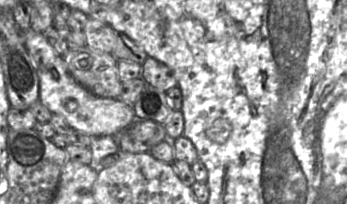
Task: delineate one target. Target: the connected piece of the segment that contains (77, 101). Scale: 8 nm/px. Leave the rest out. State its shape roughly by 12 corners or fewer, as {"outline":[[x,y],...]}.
{"outline":[[23,31],[39,101],[91,137],[135,121],[132,106],[98,97],[68,72],[45,34]]}

